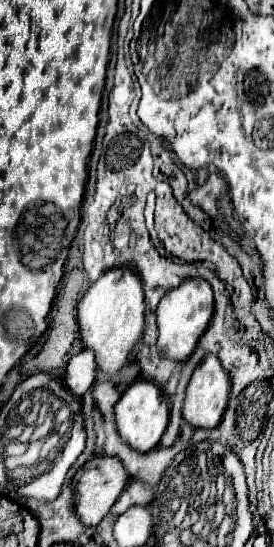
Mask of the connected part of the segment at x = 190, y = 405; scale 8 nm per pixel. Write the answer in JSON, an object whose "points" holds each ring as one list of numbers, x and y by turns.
{"points":[[207,354,189,380,183,418,193,428,215,428,227,408,229,390,229,374,223,370,219,358]]}

